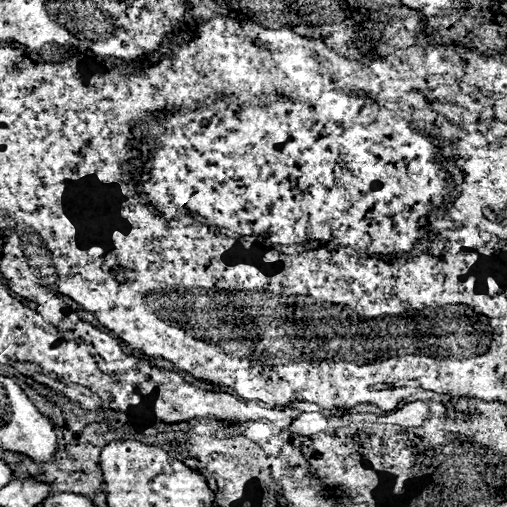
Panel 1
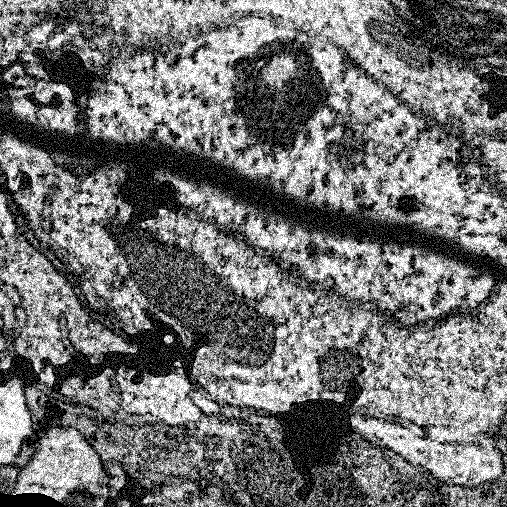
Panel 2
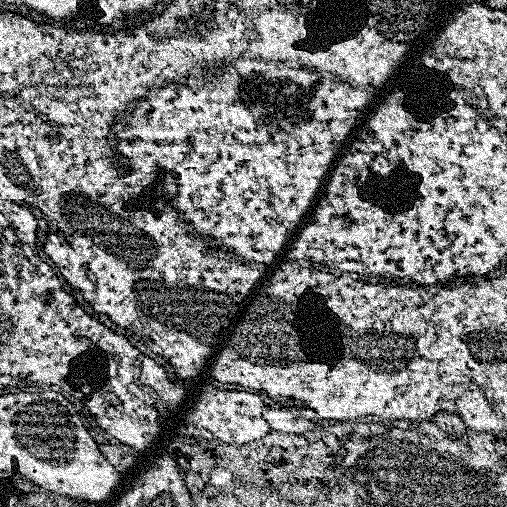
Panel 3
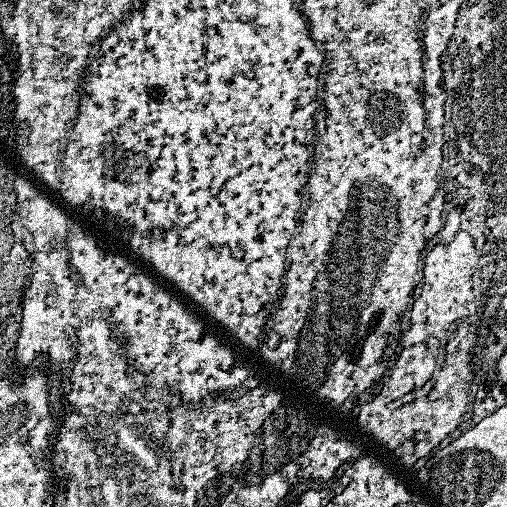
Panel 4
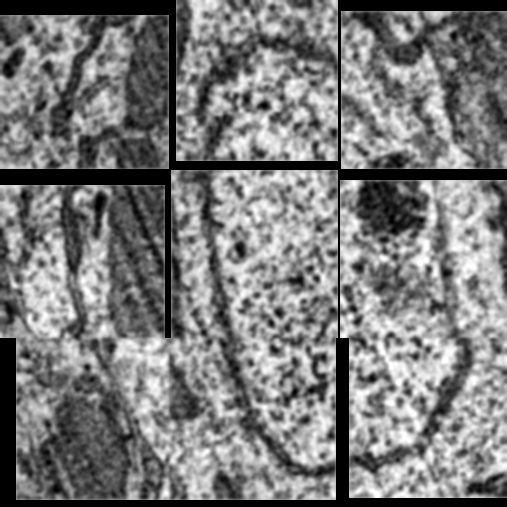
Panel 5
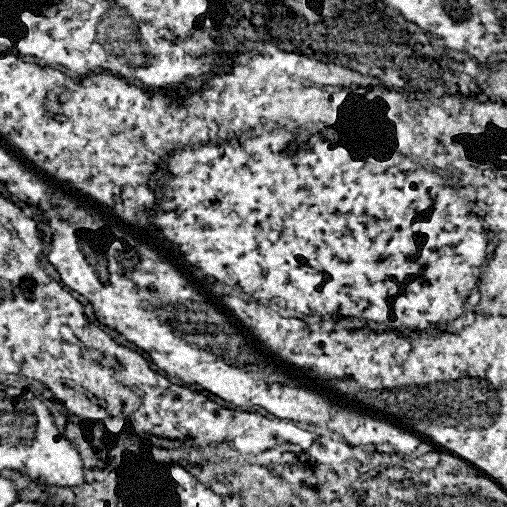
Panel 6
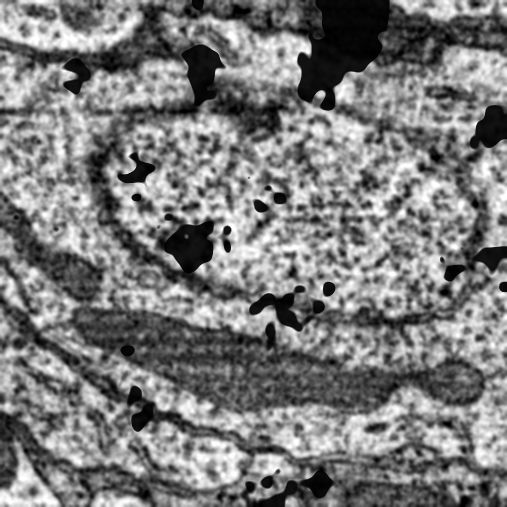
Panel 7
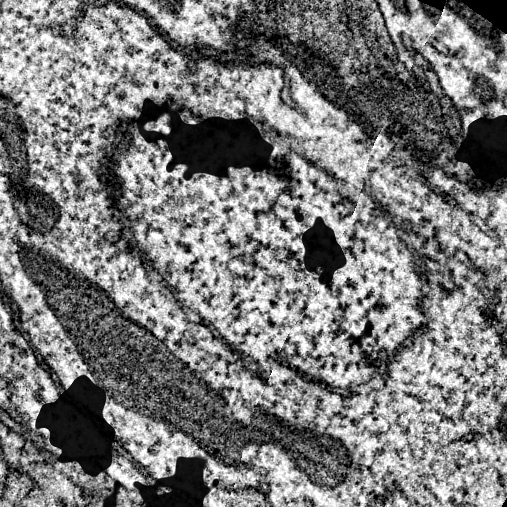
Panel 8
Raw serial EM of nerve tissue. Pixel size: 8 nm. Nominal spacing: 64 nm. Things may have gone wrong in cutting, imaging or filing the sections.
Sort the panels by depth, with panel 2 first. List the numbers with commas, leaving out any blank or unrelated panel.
2, 4, 5, 3, 7, 8, 6, 1

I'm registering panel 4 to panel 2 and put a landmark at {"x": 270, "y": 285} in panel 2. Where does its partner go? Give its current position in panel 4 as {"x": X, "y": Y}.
{"x": 328, "y": 205}

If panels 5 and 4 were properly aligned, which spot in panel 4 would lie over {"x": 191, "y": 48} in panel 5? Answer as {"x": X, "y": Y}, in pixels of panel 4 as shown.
{"x": 269, "y": 404}

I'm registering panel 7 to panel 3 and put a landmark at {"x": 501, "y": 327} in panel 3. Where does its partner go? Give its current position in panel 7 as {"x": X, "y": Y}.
{"x": 469, "y": 367}

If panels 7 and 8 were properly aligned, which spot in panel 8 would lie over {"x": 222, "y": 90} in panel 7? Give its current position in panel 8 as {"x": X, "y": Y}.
{"x": 258, "y": 116}

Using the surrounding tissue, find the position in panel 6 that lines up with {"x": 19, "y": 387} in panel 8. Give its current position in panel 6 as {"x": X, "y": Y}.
{"x": 184, "y": 422}

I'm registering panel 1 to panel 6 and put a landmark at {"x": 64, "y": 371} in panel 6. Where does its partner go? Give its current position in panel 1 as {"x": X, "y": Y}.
{"x": 36, "y": 359}

